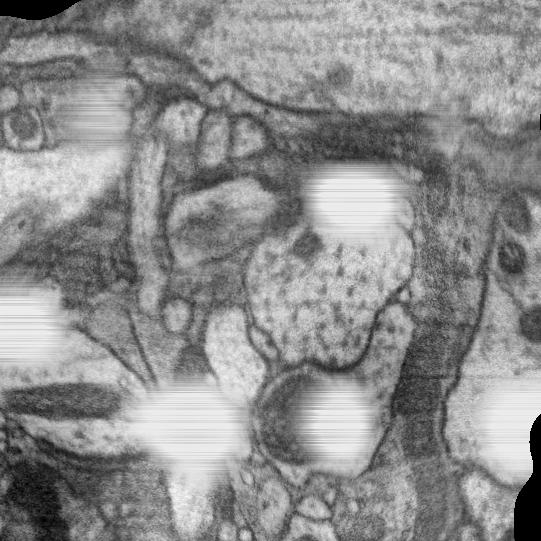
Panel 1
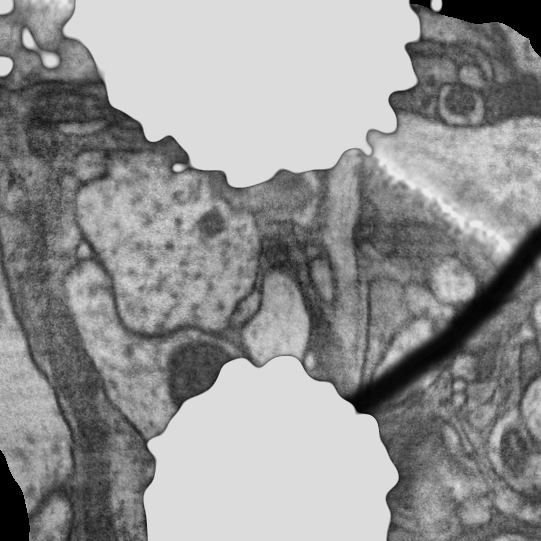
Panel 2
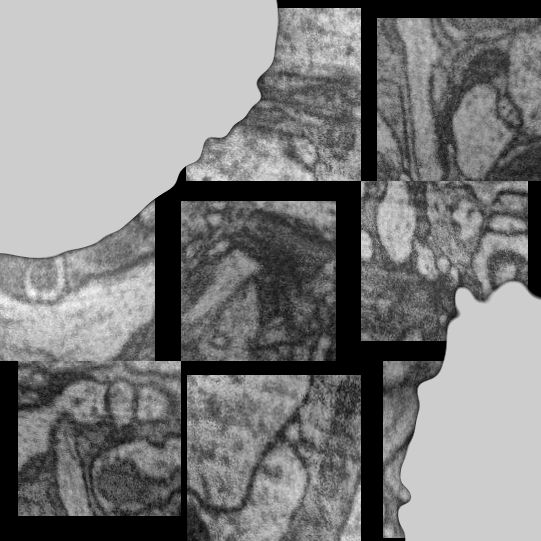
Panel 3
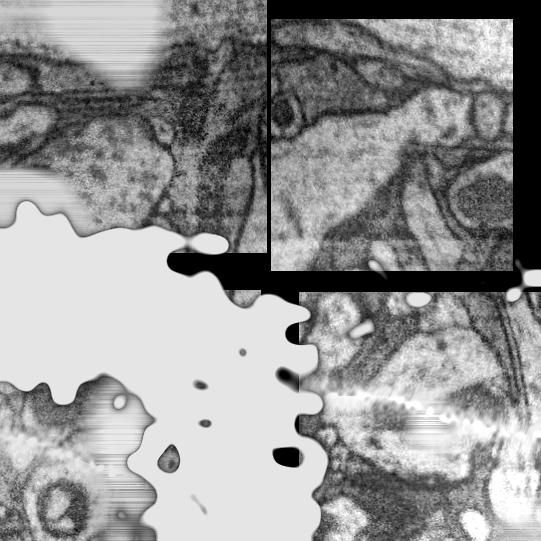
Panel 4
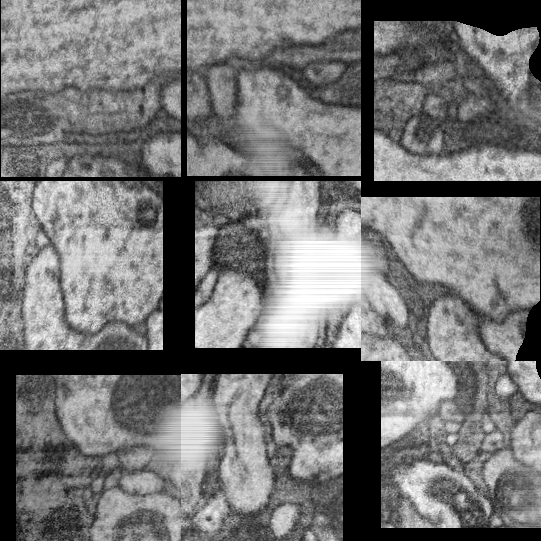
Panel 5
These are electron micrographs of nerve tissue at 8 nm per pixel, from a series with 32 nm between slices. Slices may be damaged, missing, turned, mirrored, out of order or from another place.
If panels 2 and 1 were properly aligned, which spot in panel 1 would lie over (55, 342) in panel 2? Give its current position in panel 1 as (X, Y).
(429, 370)

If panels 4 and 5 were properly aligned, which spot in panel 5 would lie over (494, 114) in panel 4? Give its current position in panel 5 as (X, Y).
(221, 93)

